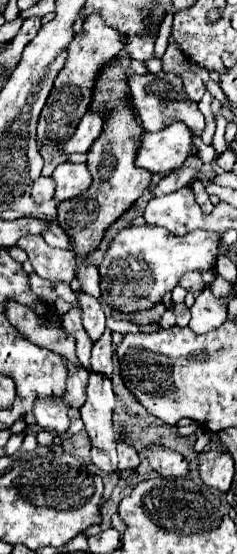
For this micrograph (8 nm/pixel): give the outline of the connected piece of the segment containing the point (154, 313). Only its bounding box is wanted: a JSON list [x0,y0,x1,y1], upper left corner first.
[120,304,166,324]

